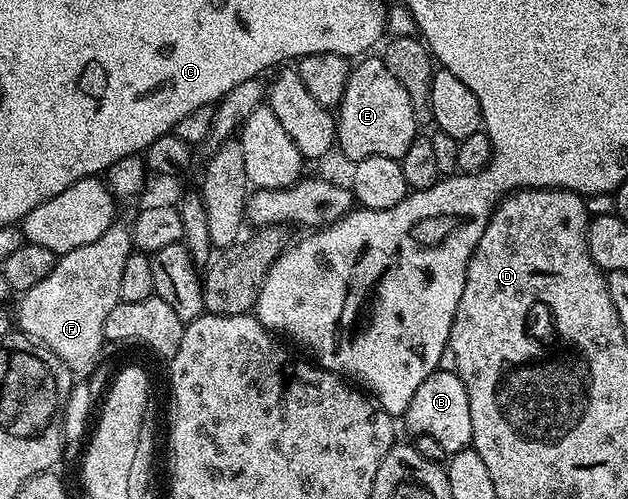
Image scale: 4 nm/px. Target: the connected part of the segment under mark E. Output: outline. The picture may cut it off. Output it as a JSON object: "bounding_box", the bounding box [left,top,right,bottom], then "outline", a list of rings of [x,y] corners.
{"bounding_box":[335,57,417,164],"outline":[[[363,57],[352,66],[351,76],[345,85],[345,97],[337,108],[335,137],[337,151],[357,164],[365,157],[389,157],[402,160],[405,149],[417,137],[417,124],[409,93],[401,81],[389,73],[382,58]]]}

